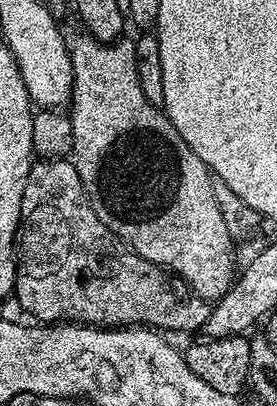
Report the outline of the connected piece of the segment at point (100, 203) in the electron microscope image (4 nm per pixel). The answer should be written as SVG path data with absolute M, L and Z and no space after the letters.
M84 37L85 39L72 40L71 54L73 57L73 98L71 100L71 118L73 121L73 149L71 162L81 178L81 184L85 190L85 196L95 209L99 221L108 227L130 251L134 251L139 257L151 261L155 266L166 272L178 275L187 286L193 290L192 294L206 301L219 301L226 295L235 282L235 270L233 271L233 248L235 242L227 231L226 222L219 213L218 202L215 201L215 192L212 189L214 176L208 165L199 161L197 154L189 148L187 141L179 137L173 122L165 114L162 108L151 105L147 97L143 97L143 89L139 86L139 73L137 72L137 48L128 38L122 37L112 43L101 43L98 39Z

